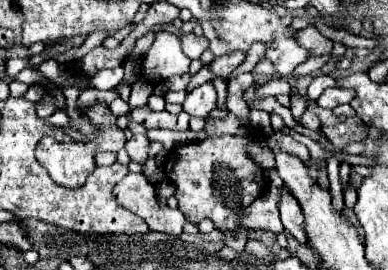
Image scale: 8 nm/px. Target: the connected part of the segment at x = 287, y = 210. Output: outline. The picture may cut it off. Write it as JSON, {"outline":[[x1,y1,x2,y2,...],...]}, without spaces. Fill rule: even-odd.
{"outline":[[281,188,281,198,279,198,279,212,283,214,283,226,287,232,291,232,301,244,307,244,305,230,303,230,303,212,299,208,299,202,287,188]]}

